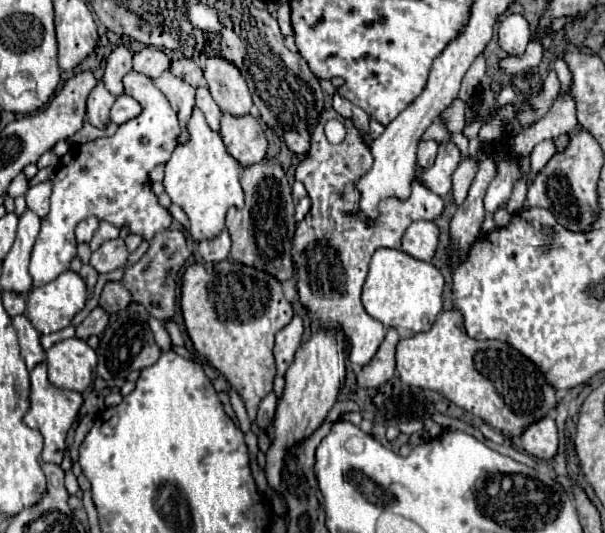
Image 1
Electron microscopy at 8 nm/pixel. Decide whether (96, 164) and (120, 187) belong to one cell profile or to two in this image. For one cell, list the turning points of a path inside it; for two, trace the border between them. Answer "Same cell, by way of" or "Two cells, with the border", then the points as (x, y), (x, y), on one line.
Same cell, by way of (110, 174)

